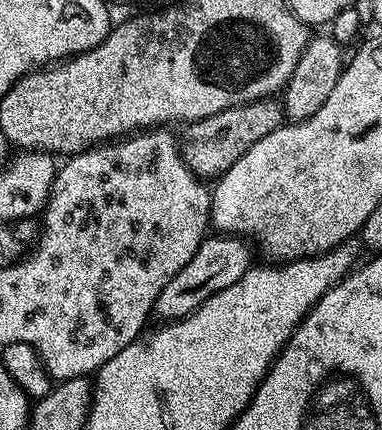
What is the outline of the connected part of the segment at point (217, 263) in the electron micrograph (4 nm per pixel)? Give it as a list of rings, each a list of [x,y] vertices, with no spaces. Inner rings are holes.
[[[235,235],[205,236],[198,251],[194,251],[190,263],[186,263],[186,267],[182,267],[182,271],[178,271],[178,275],[174,275],[174,279],[170,279],[166,287],[162,287],[162,295],[158,295],[156,300],[155,316],[164,317],[160,319],[165,322],[188,317],[196,312],[199,305],[206,303],[210,295],[226,287],[234,287],[234,283],[238,283],[238,279],[242,279],[242,275],[246,275],[246,271],[253,268],[251,248],[253,246],[245,238]]]

